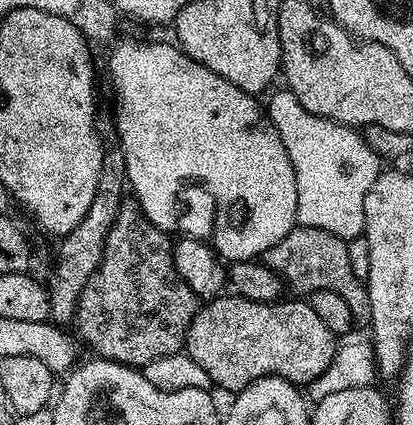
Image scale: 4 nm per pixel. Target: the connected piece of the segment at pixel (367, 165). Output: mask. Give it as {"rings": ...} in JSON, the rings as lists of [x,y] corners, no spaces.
{"rings":[[[290,91],[275,92],[267,97],[266,115],[278,130],[294,166],[298,186],[297,225],[326,230],[349,242],[363,237],[364,199],[380,177],[381,157],[355,127],[308,112]]]}

